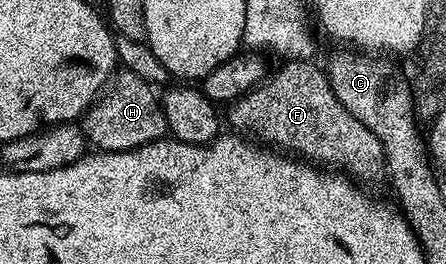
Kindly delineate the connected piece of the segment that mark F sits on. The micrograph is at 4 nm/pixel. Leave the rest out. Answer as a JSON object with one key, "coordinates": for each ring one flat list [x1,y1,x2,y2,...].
{"coordinates":[[303,57,283,62,279,71,271,70,257,87,233,100,228,107,230,123,235,127,231,128,243,136,257,137,279,152,293,152,311,164,337,169,363,184,381,175,383,178,387,168,380,137,340,105,329,74,310,61]]}

